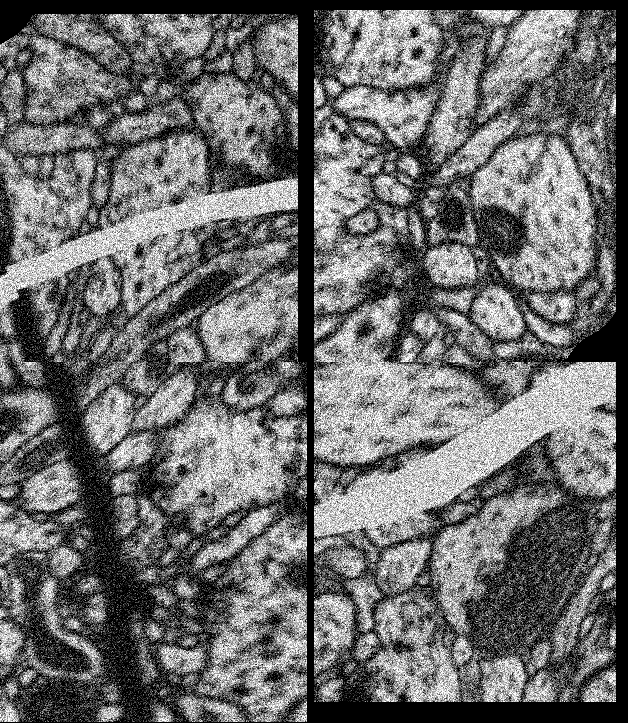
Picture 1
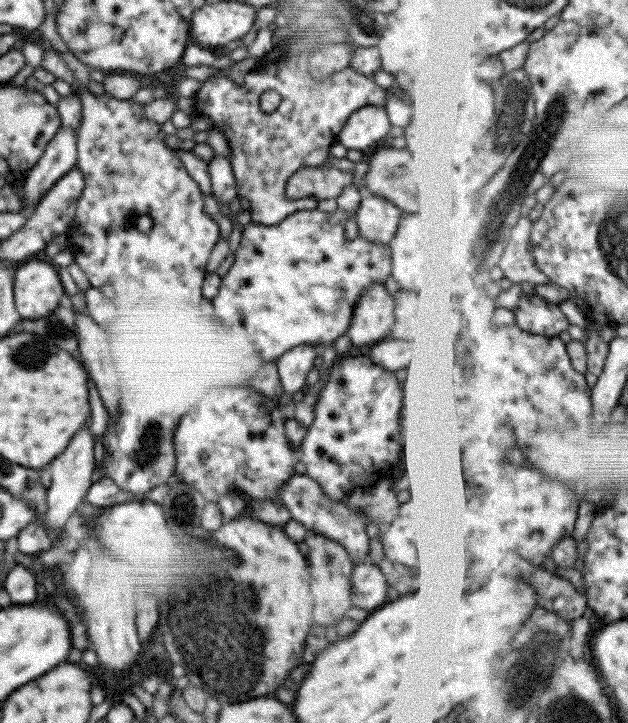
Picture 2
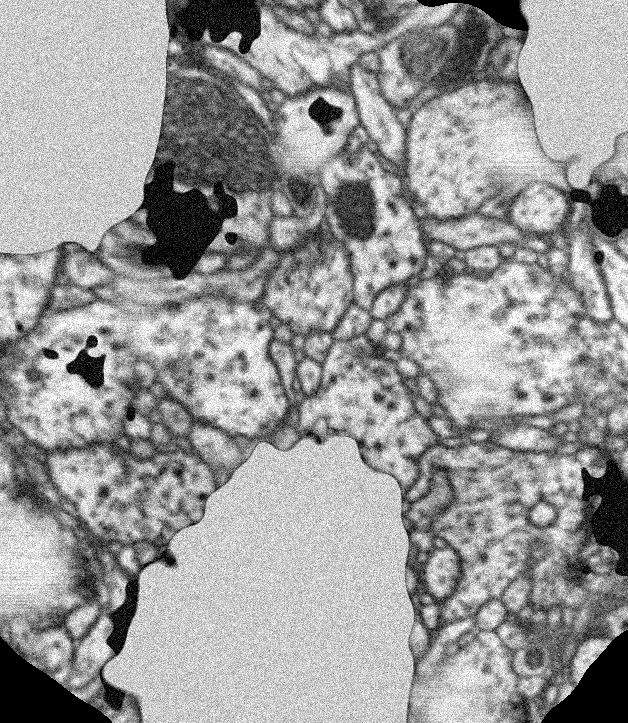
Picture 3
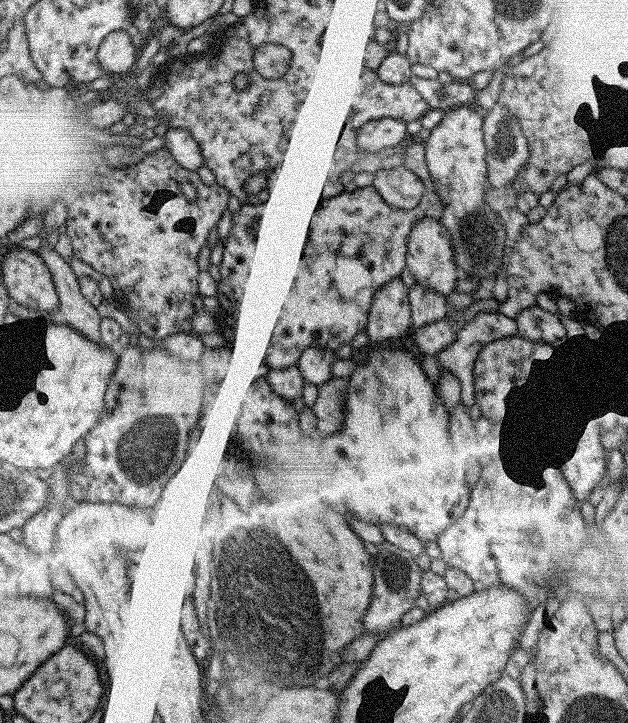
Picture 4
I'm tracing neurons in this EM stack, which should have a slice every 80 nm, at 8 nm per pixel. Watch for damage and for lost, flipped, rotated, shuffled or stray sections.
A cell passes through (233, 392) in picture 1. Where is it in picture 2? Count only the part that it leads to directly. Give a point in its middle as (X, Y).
(294, 368)

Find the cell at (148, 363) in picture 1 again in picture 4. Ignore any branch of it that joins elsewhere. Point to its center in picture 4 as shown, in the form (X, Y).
(427, 305)

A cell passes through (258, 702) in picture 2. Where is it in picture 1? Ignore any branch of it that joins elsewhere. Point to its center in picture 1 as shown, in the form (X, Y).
(594, 445)

